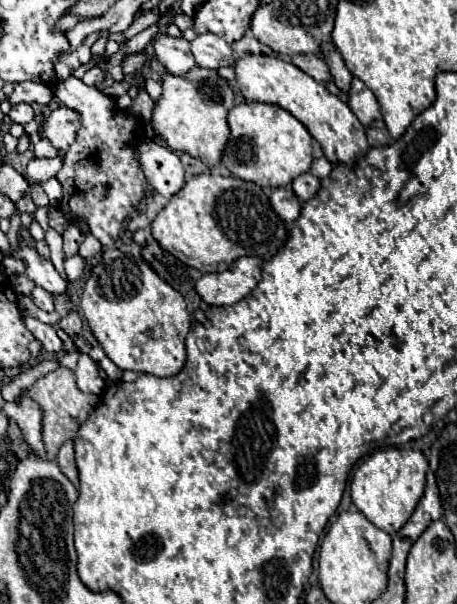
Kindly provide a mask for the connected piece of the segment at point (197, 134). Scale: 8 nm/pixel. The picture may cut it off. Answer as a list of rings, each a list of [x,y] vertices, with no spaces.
[[[197,65],[189,73],[179,77],[165,73],[161,77],[161,87],[163,93],[155,101],[147,129],[159,135],[173,151],[189,153],[191,157],[207,163],[209,167],[219,163],[223,147],[229,139],[227,113],[235,105],[235,93],[229,83],[217,71]]]

